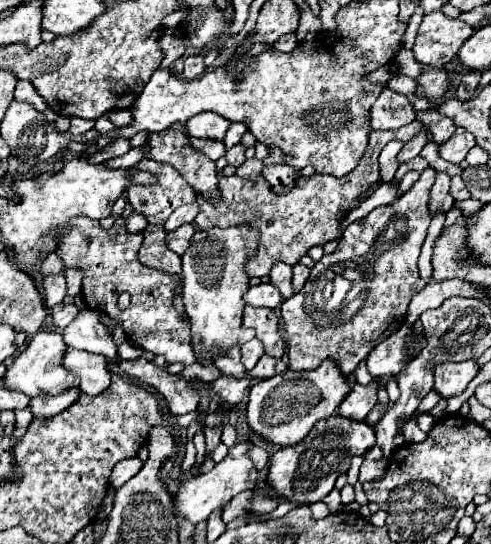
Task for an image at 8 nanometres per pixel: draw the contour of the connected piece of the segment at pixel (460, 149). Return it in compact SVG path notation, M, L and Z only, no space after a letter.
M457 128L453 138L449 138L441 148L439 148L439 156L447 162L459 164L465 154L475 146L475 138L471 132L467 132L465 128Z

